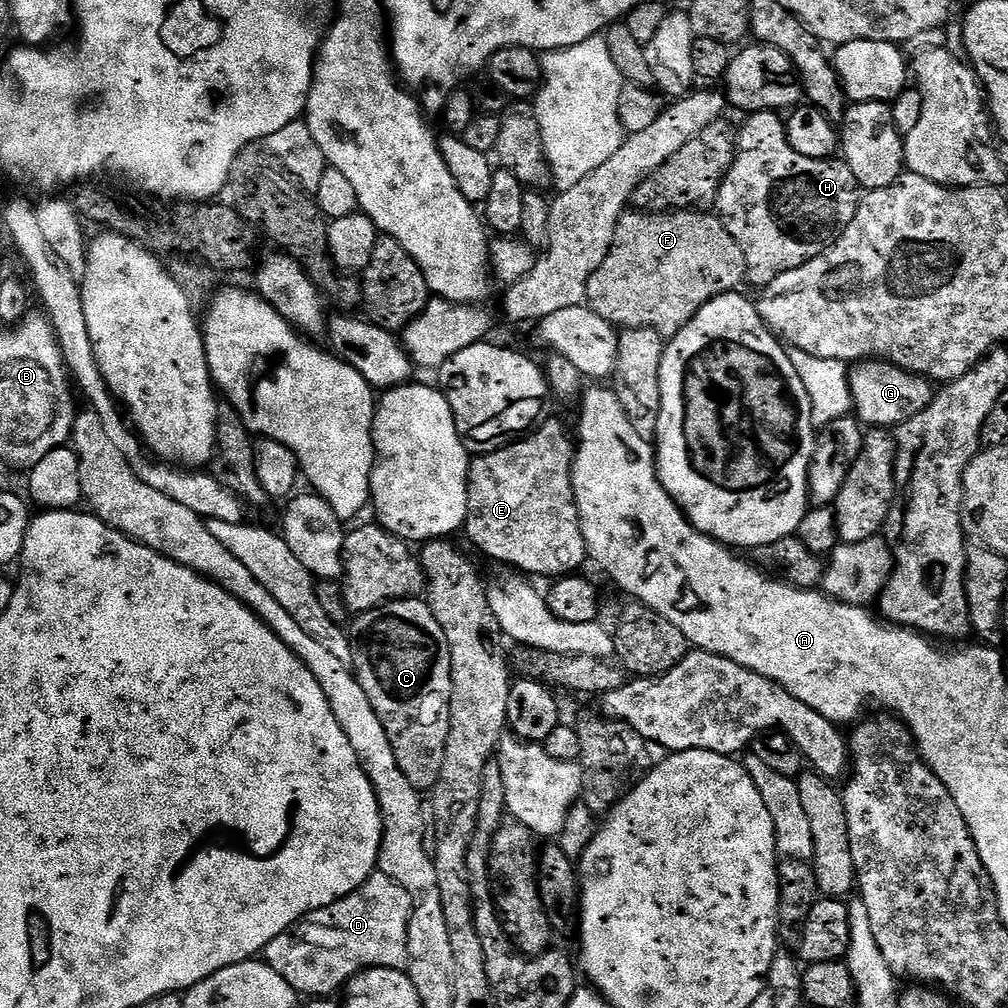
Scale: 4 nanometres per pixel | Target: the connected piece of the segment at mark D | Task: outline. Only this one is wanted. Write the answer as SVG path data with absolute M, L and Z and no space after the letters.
M373 874L357 892L351 892L337 904L322 908L299 921L289 932L278 934L262 953L263 959L301 997L332 998L336 991L343 989L349 980L370 968L407 969L408 919L412 913L412 899L402 886L398 886L388 876Z

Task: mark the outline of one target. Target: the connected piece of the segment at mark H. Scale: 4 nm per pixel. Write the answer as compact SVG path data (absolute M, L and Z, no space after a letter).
M753 112L736 137L736 157L730 170L720 182L714 205L724 229L742 246L746 258L747 283L766 286L782 274L818 258L854 222L854 214L862 199L860 183L843 159L815 160L794 150L788 141L788 129L783 119L774 112Z

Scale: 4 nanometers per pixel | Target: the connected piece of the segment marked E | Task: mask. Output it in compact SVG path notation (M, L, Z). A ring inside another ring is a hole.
M545 423L543 427L539 429L539 431L537 431L535 434L529 435L527 438L521 438L511 444L507 444L507 446L505 446L504 448L498 449L497 452L477 455L475 459L471 461L470 467L468 469L468 523L466 525L466 533L468 532L469 538L472 539L473 546L476 548L481 548L481 550L484 551L485 554L488 555L489 558L492 560L501 560L501 562L504 564L513 564L514 567L521 568L522 571L529 572L529 574L532 576L552 576L551 578L563 578L569 574L576 574L581 571L580 567L583 566L584 560L586 564L588 547L585 546L584 539L582 538L582 530L580 529L580 515L578 514L578 510L576 509L576 499L574 498L574 490L572 489L572 462L574 459L574 444L573 441L570 439L570 436L570 441L568 441L568 436L566 433L564 433L564 428L562 425L547 424L548 423Z

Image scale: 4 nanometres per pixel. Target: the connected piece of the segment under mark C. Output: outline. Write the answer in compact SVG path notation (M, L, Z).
M420 598L394 600L390 604L383 604L381 608L359 613L353 620L356 621L350 627L351 667L356 681L366 692L366 698L370 698L370 706L374 706L390 738L394 758L398 758L398 766L402 774L406 774L406 782L410 782L417 792L427 793L442 774L446 742L450 734L452 667L446 634L442 634L442 626L438 626L432 617L430 606Z

